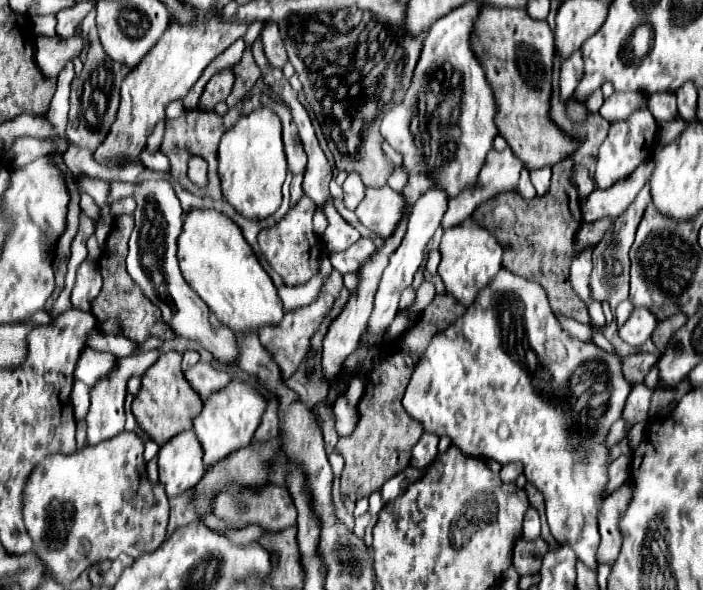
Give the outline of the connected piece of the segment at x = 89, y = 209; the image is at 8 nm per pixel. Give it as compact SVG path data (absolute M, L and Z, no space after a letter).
M83 195L81 197L81 211L85 213L85 215L89 215L93 221L101 221L101 211L99 211L99 207L95 205L95 201L89 197L89 195Z

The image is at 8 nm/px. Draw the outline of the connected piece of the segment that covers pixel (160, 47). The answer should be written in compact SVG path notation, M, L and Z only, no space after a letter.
M219 9L211 11L197 11L195 19L189 23L181 21L171 11L171 21L161 39L155 43L155 47L143 57L143 61L129 71L129 75L123 79L121 85L121 105L117 111L117 119L111 125L111 131L107 133L105 141L97 147L95 159L109 169L121 167L115 163L117 155L123 155L127 159L135 159L143 149L145 141L151 135L157 121L165 119L165 107L171 101L183 99L191 85L201 77L203 69L219 55L223 53L231 43L241 39L245 35L249 25L239 23L227 23L219 19Z

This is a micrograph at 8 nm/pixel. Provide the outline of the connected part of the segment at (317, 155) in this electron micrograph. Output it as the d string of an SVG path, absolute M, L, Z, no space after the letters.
M287 103L287 105L291 109L293 121L299 131L299 139L301 139L303 149L309 159L307 169L305 169L305 179L303 179L303 191L317 205L323 205L323 201L329 199L329 181L333 179L331 165L319 147L315 129L311 125L311 119L309 119L309 113L305 111L305 107L301 103Z

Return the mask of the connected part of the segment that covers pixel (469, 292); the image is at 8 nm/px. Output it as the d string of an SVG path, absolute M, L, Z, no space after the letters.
M467 219L461 225L447 229L443 233L439 251L439 275L445 283L445 289L467 307L471 305L471 301L475 301L479 289L483 289L483 285L487 285L487 281L491 281L491 277L495 277L495 273L501 269L501 245L485 227L481 227L473 219Z

